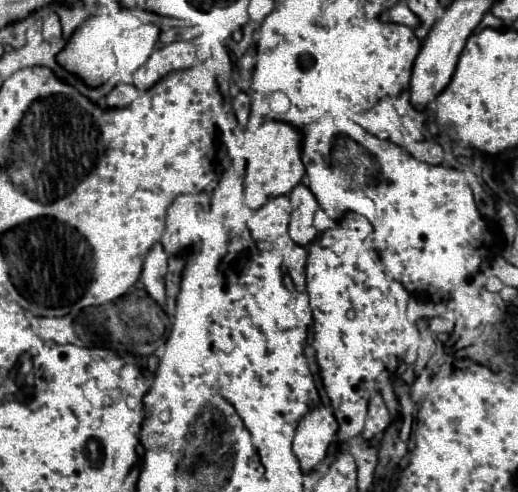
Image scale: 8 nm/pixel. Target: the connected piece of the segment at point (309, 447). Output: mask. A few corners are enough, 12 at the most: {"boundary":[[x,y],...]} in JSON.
{"boundary":[[314,405],[296,427],[292,449],[312,471],[336,437],[326,405]]}

